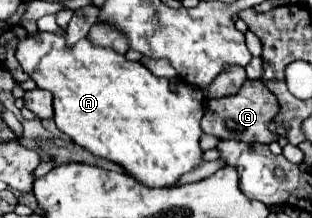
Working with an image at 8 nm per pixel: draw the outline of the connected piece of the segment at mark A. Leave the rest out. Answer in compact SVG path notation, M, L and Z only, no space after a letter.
M36 31L34 35L28 35L16 45L16 59L40 89L54 95L54 121L58 129L90 153L122 165L126 173L140 183L148 187L170 187L184 173L202 163L198 141L202 135L200 117L204 95L200 89L186 83L172 87L166 79L154 77L142 63L128 61L114 49L96 47L88 43L86 37L70 49L64 33Z

